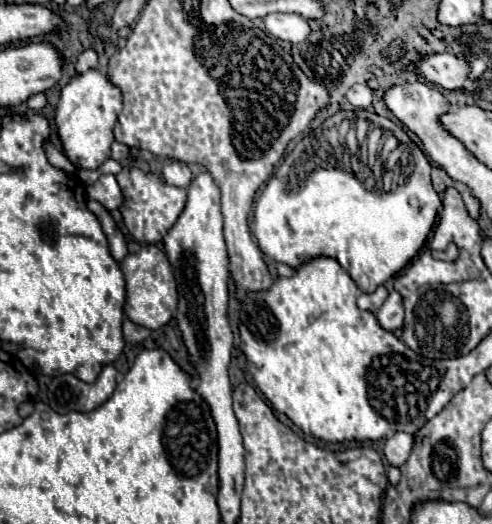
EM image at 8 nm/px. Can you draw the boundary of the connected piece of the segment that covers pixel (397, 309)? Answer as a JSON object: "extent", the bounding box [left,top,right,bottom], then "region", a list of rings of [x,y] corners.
{"extent":[375,289,403,331],"region":[[[395,289],[389,291],[389,297],[381,305],[381,309],[375,313],[375,317],[377,317],[379,325],[387,331],[401,329],[401,325],[403,325],[403,299]]]}

